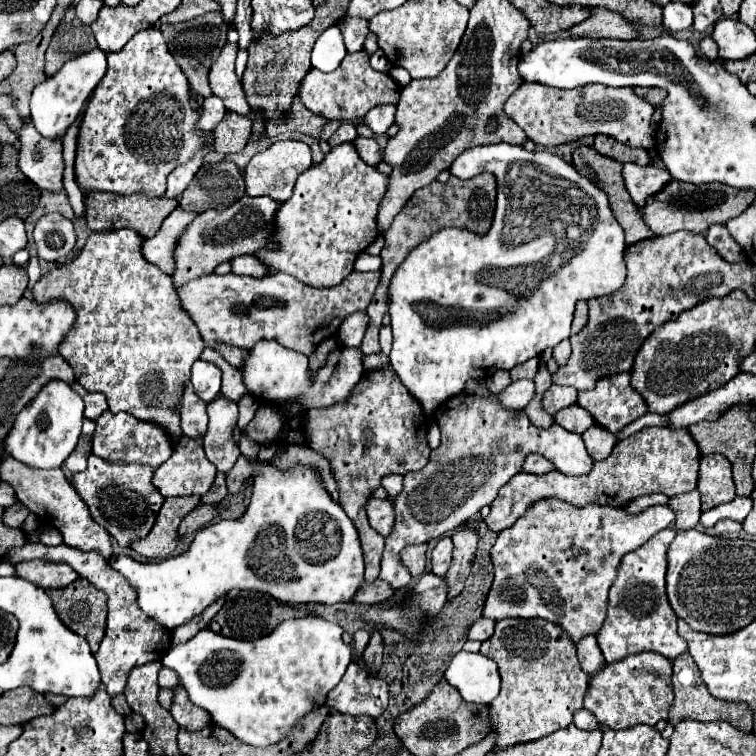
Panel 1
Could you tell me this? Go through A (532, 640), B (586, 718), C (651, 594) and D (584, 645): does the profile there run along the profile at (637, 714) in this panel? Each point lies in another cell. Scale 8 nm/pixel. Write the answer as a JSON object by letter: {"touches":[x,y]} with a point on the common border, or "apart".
{"A":{"touches":[585,692]},"B":{"touches":[592,714]},"C":{"touches":[641,651]},"D":{"touches":[596,670]}}

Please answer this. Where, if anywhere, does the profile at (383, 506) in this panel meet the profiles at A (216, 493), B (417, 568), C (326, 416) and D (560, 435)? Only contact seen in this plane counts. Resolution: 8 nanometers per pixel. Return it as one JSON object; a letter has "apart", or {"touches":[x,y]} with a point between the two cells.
{"A":"apart","B":"apart","C":{"touches":[369,522]},"D":{"touches":[394,517]}}

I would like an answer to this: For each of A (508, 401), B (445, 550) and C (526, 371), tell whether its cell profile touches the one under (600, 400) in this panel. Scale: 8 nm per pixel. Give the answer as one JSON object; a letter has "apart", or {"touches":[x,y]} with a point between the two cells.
{"A":"apart","B":"apart","C":"apart"}

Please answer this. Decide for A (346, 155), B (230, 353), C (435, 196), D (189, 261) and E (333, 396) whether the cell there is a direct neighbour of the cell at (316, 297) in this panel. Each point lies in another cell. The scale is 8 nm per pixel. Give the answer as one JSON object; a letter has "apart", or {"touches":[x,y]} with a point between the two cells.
{"A":{"touches":[307,283]},"B":{"touches":[232,346]},"C":{"touches":[374,291]},"D":{"touches":[194,279]},"E":{"touches":[280,344]}}

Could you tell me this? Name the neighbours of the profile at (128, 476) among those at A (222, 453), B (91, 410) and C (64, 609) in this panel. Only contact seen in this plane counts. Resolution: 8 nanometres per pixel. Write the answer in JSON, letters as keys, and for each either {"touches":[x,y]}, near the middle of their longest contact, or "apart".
{"A":"apart","B":"apart","C":"apart"}

